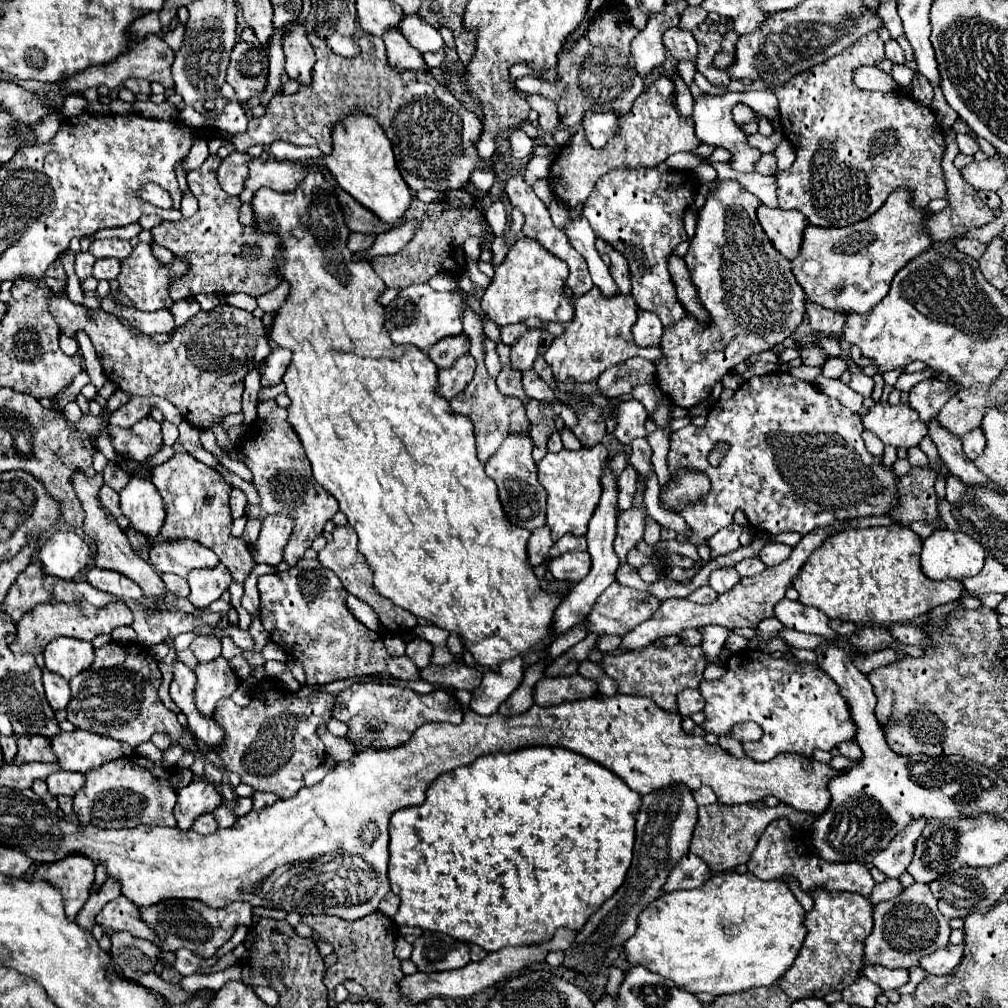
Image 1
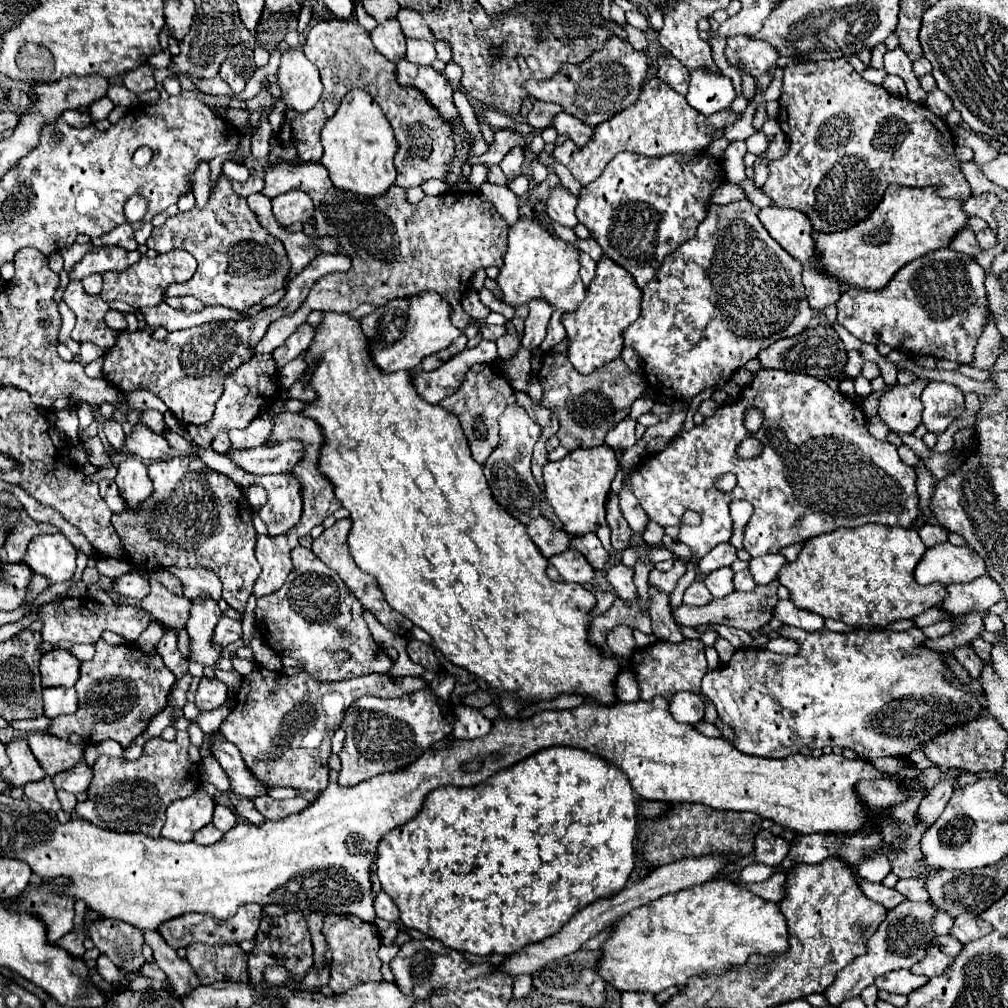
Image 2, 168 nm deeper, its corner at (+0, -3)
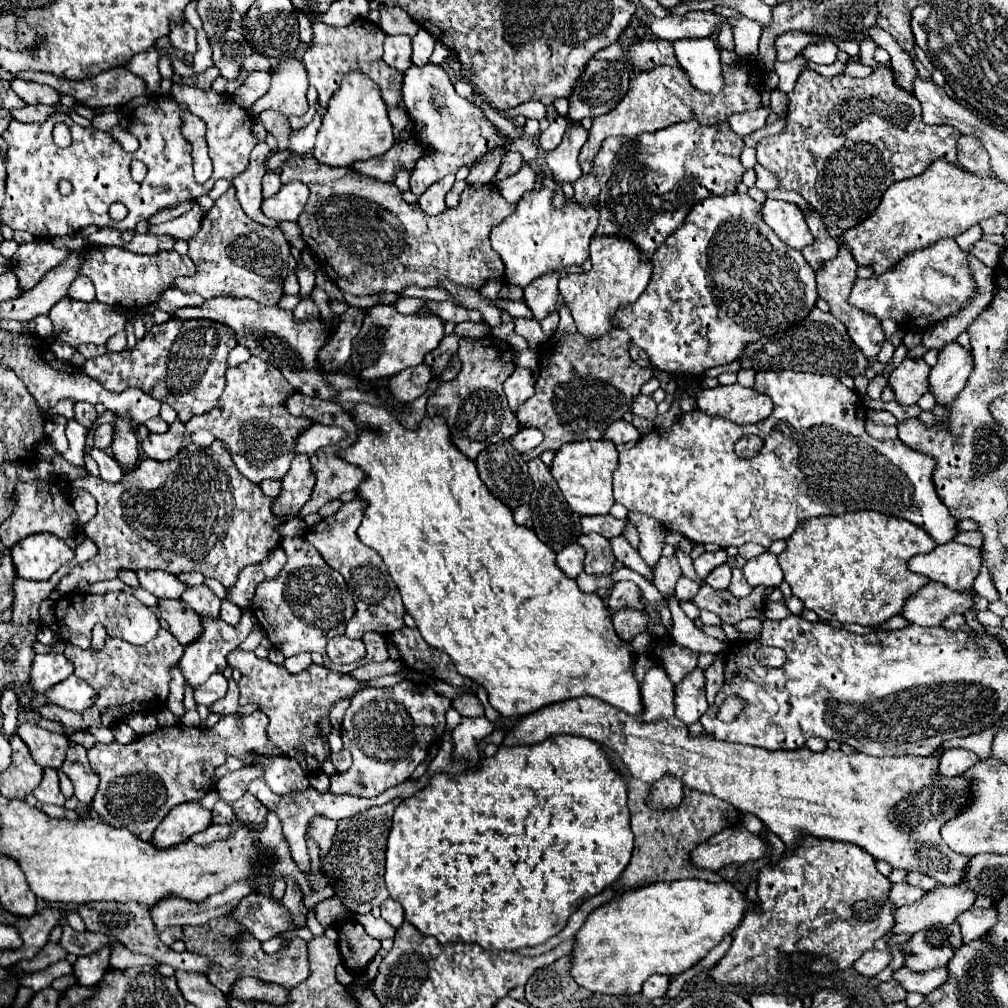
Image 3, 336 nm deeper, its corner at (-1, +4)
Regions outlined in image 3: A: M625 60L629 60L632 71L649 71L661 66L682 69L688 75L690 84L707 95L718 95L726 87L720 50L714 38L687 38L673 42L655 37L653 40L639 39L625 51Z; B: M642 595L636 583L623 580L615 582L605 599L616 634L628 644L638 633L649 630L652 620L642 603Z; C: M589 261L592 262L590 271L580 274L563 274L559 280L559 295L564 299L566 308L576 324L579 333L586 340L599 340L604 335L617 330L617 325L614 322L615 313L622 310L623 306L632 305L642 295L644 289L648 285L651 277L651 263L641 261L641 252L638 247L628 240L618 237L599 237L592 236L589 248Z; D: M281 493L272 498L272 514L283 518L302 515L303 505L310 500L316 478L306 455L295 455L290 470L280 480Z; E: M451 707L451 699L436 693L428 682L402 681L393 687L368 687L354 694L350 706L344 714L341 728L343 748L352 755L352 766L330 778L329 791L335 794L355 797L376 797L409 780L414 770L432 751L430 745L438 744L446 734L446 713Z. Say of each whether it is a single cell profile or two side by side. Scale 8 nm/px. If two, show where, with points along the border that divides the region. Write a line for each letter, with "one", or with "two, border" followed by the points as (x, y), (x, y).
A: two, border (672, 42), (671, 45), (675, 59), (681, 68)
B: two, border (645, 611), (625, 607), (618, 609), (611, 616)
C: one
D: one
E: one

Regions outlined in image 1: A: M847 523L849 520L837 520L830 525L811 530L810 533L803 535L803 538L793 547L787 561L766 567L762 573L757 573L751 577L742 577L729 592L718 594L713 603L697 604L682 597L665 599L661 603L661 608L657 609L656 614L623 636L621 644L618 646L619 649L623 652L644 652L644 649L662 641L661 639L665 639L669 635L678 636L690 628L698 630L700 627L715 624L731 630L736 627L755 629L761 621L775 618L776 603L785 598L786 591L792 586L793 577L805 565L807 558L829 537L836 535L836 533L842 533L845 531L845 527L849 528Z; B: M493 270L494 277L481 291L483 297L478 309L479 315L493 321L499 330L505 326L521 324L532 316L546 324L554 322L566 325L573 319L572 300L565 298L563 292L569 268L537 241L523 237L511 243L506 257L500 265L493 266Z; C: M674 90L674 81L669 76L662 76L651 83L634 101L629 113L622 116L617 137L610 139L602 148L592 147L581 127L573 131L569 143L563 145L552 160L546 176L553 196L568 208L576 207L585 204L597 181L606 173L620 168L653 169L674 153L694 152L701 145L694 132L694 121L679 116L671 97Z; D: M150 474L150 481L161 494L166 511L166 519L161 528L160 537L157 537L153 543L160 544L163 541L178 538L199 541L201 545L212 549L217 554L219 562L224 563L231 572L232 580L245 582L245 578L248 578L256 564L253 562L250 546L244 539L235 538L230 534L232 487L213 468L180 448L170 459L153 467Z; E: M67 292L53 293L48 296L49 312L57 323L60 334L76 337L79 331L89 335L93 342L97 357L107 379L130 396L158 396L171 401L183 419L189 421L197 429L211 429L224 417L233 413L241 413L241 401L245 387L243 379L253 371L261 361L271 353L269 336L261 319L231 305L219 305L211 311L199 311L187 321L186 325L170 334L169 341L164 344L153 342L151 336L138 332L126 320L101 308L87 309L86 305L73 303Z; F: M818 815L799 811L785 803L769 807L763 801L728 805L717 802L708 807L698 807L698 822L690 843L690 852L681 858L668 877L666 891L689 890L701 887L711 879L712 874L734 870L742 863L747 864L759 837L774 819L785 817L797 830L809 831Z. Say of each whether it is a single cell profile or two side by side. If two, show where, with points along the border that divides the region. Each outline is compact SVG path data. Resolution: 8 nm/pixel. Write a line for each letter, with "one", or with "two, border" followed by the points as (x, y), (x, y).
A: one
B: one
C: one
D: one
E: one
F: two, border (689, 852), (698, 856), (712, 873)

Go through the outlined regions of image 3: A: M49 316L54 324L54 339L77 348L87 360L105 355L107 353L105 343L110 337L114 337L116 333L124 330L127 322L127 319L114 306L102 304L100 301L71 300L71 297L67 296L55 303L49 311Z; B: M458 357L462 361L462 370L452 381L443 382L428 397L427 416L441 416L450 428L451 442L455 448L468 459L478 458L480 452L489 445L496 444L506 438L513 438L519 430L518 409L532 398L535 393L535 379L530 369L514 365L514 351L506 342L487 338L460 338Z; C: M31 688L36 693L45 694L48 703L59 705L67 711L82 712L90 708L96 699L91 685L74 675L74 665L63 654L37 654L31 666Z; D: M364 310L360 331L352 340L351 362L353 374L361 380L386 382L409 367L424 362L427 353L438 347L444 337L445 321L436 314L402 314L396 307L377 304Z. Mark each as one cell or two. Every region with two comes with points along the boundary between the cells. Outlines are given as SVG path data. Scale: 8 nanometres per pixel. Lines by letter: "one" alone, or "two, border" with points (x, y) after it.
A: two, border (104, 346), (83, 344), (76, 347)
B: two, border (516, 367), (505, 379), (502, 386), (509, 409), (515, 417)
C: two, border (73, 674), (54, 684), (45, 693)
D: one

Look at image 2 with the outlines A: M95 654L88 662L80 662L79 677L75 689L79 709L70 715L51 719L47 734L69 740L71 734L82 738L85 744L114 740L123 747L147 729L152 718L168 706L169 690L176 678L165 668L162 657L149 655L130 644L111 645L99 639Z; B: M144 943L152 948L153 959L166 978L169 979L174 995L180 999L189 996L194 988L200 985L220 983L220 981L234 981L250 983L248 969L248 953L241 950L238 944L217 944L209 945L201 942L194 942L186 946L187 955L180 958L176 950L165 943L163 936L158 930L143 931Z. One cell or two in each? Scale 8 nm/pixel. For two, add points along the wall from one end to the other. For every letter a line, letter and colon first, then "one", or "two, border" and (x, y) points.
A: one
B: two, border (185, 957), (194, 971), (201, 984)

